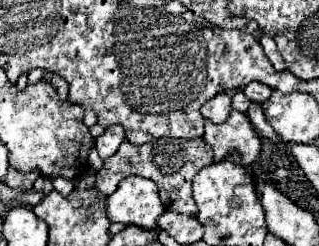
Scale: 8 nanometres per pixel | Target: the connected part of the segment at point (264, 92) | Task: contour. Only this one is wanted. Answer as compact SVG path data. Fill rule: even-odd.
M252 81L250 85L246 85L244 89L244 95L250 99L250 101L256 101L256 103L264 103L264 101L268 101L268 97L270 97L270 93L272 93L272 89L268 87L268 85L262 85L262 83L258 83L258 81Z

